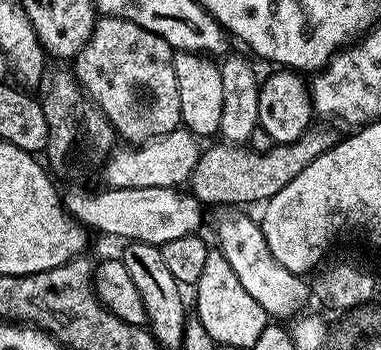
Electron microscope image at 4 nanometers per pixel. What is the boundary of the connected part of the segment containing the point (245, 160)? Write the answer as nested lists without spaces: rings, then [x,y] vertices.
[[[309,128],[294,143],[273,144],[264,152],[255,152],[237,144],[219,143],[220,145],[210,146],[196,158],[196,166],[190,178],[191,196],[204,207],[248,207],[244,205],[259,206],[268,202],[274,195],[278,195],[278,191],[282,191],[282,187],[286,187],[286,183],[290,183],[290,179],[302,175],[302,171],[306,171],[306,167],[310,167],[310,163],[314,163],[318,155],[336,144],[337,134],[332,134],[328,129],[316,128]]]

